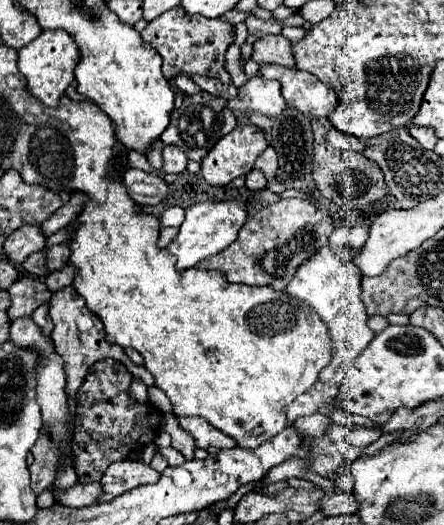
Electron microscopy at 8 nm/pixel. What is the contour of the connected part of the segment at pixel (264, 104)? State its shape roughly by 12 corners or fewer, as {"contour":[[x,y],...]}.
{"contour":[[256,73],[228,107],[276,117],[286,109],[280,81]]}

